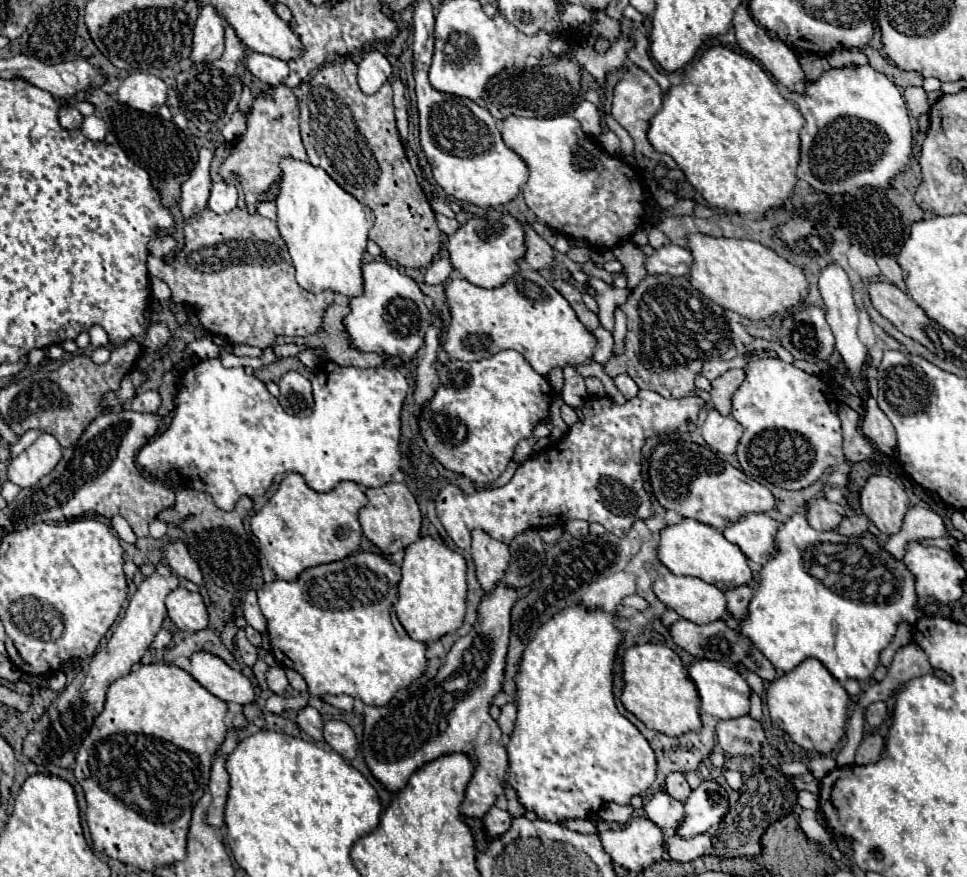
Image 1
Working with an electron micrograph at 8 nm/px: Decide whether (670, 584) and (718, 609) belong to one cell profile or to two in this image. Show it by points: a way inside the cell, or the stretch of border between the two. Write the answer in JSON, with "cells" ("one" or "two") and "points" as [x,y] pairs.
{"cells":"one","points":[[681,595],[705,605]]}

